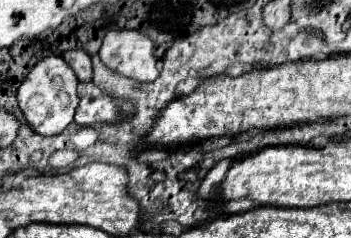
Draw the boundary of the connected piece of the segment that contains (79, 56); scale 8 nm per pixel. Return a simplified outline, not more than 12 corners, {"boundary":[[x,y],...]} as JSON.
{"boundary":[[82,49],[66,51],[64,61],[84,83],[92,81],[90,55]]}

